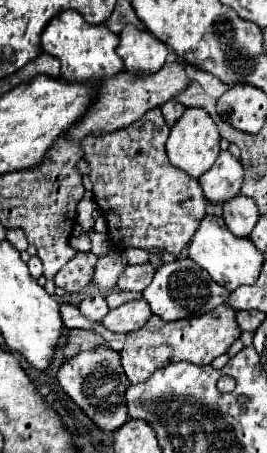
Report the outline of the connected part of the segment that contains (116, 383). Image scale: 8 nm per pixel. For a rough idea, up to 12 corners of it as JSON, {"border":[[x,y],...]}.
{"border":[[99,345],[57,371],[63,391],[105,431],[127,421],[129,379]]}

